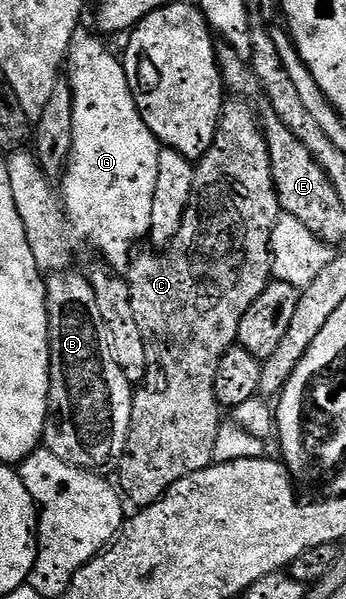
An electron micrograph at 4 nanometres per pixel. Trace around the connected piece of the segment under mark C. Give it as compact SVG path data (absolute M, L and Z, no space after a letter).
M248 99L225 100L218 119L218 131L214 143L210 147L210 151L206 151L206 155L200 158L195 166L194 187L178 235L175 235L173 241L163 252L137 252L126 270L130 287L130 304L134 306L134 319L138 323L138 331L142 331L142 343L146 343L146 363L148 364L144 380L139 382L138 388L132 395L132 422L128 428L124 454L118 466L118 472L120 472L119 492L129 502L132 500L136 507L154 504L158 498L164 496L164 492L170 486L178 483L178 479L186 479L186 475L194 475L194 471L202 471L213 464L214 443L218 439L218 431L222 424L222 418L220 418L222 407L214 395L214 375L218 375L218 363L222 359L222 355L226 355L230 346L237 344L238 323L242 323L242 315L246 315L246 311L250 311L250 303L254 303L254 299L258 299L258 295L262 295L262 291L272 277L272 232L274 231L274 223L280 218L282 210L276 194L276 184L272 178L270 153L266 147L264 131L257 110L255 108L252 110L252 105L253 102Z

